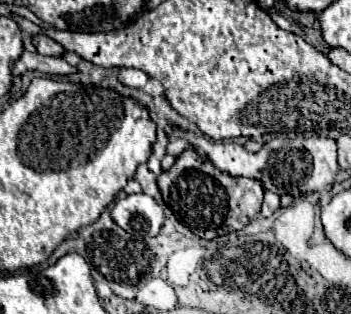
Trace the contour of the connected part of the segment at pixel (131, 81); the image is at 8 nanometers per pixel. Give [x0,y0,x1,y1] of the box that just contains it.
[117,69,149,89]

